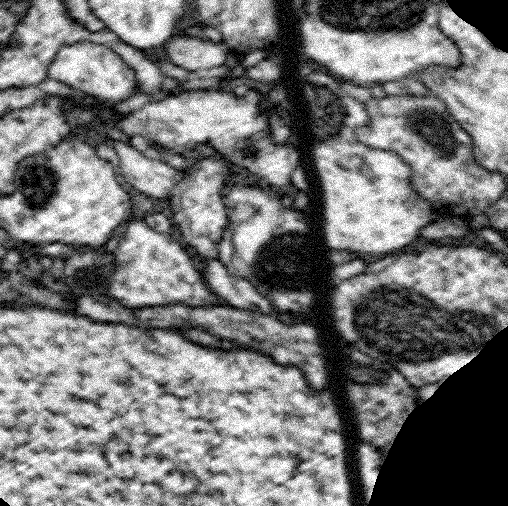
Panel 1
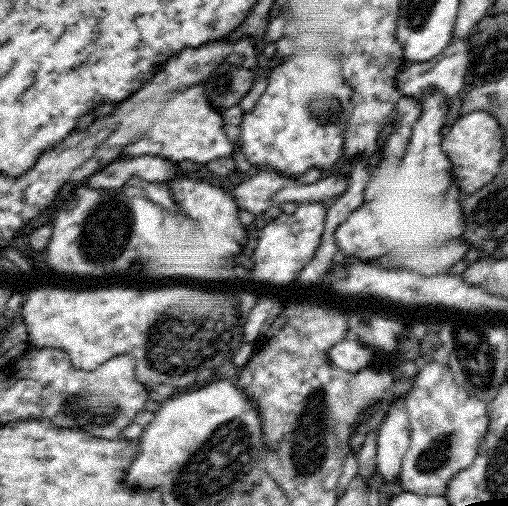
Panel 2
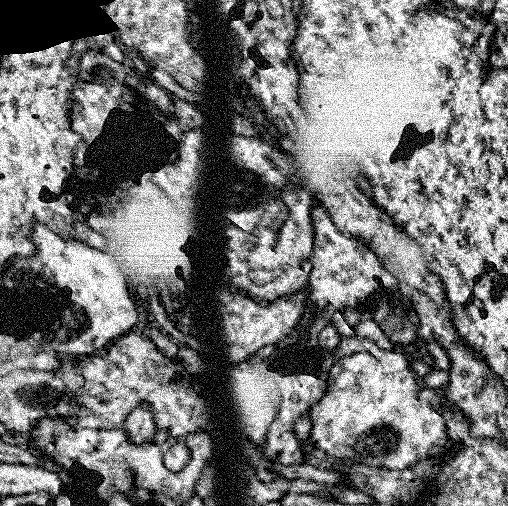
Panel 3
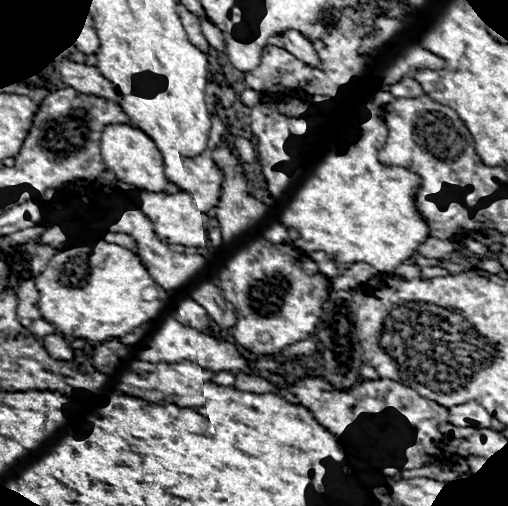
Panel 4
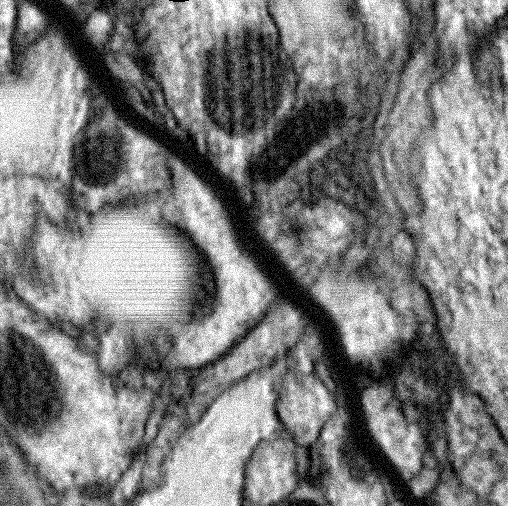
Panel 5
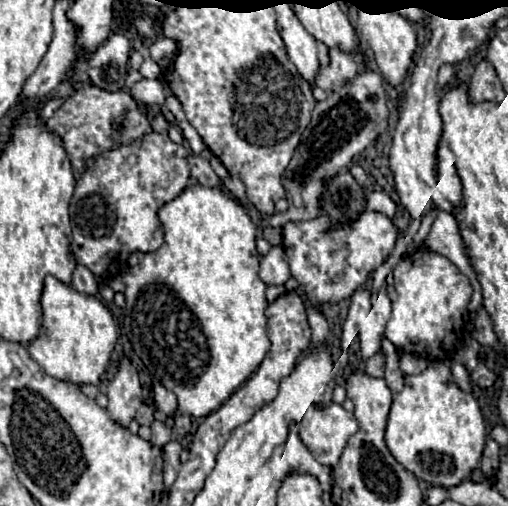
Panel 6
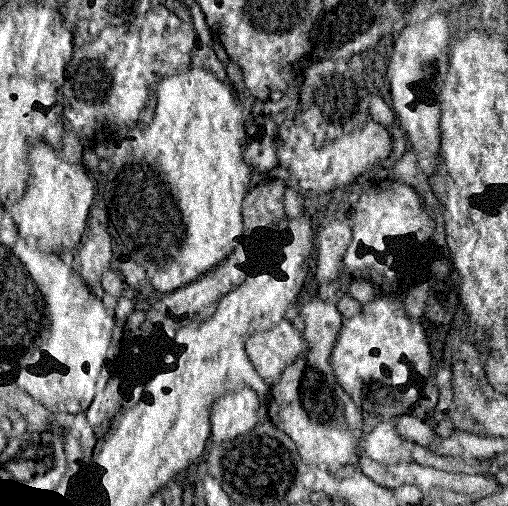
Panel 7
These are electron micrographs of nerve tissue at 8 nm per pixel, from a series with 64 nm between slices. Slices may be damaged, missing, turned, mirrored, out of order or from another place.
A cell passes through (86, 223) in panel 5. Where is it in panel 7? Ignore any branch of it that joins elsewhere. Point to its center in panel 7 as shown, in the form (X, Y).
(72, 151)

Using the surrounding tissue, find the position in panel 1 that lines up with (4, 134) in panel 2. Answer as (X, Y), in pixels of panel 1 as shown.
(286, 401)

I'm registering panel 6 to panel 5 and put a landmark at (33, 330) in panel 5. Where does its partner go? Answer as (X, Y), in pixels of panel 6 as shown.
(43, 386)

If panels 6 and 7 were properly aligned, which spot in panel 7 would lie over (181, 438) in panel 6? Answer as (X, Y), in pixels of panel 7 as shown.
(144, 311)

